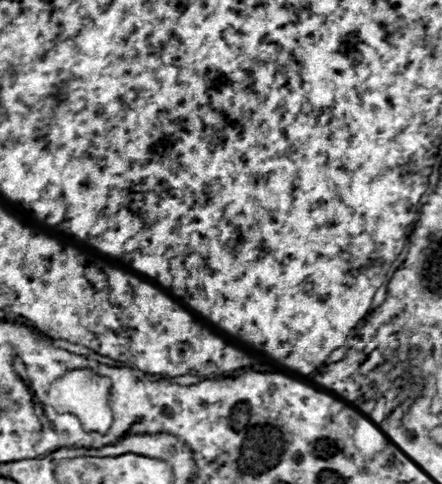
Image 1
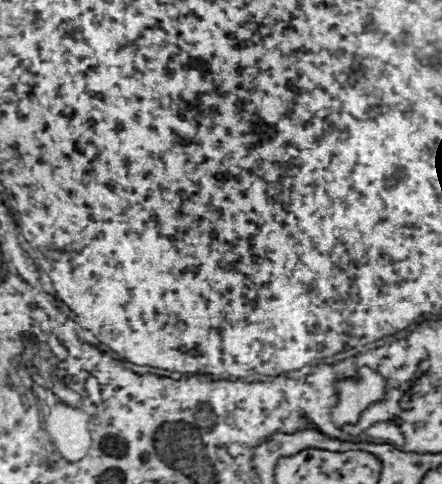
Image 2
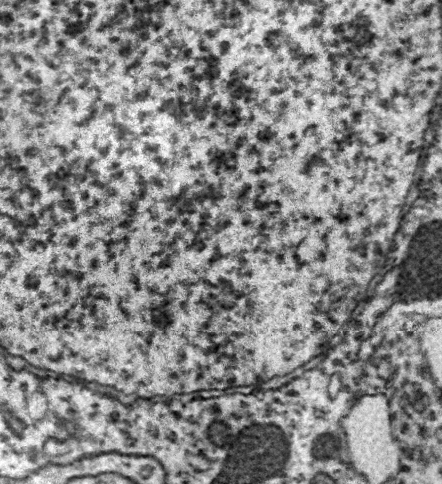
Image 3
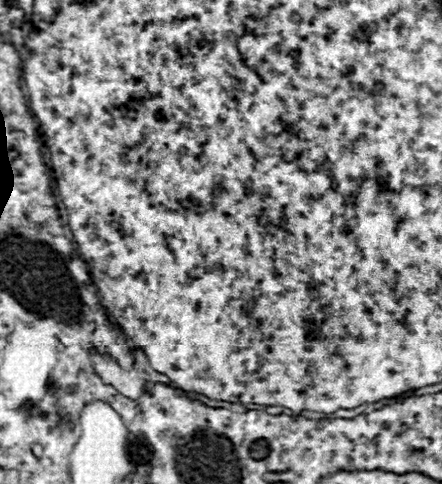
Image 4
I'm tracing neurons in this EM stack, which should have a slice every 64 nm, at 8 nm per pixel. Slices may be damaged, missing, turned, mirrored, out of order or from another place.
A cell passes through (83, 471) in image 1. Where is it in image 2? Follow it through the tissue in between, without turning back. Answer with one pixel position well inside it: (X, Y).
(313, 474)

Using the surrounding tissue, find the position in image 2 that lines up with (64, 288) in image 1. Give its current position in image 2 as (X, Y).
(379, 289)

